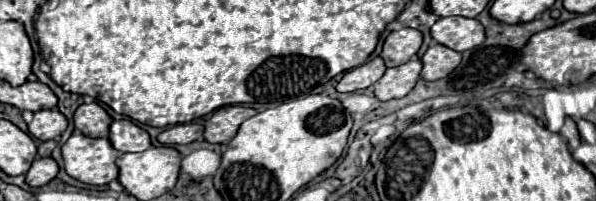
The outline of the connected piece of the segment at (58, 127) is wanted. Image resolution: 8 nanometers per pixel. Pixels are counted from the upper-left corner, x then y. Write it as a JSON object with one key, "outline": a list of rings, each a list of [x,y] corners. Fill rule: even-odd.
{"outline":[[[42,109],[34,113],[34,119],[28,125],[30,135],[34,135],[40,141],[48,141],[48,139],[56,139],[64,133],[68,121],[66,117],[58,111],[58,109]]]}

